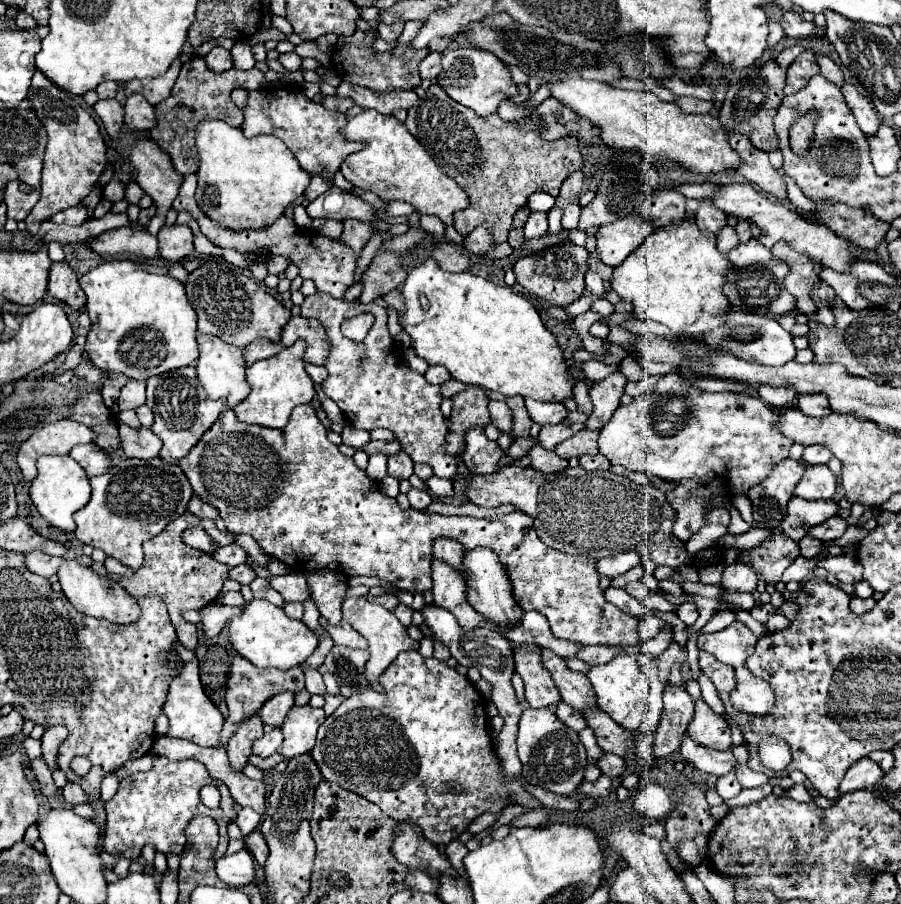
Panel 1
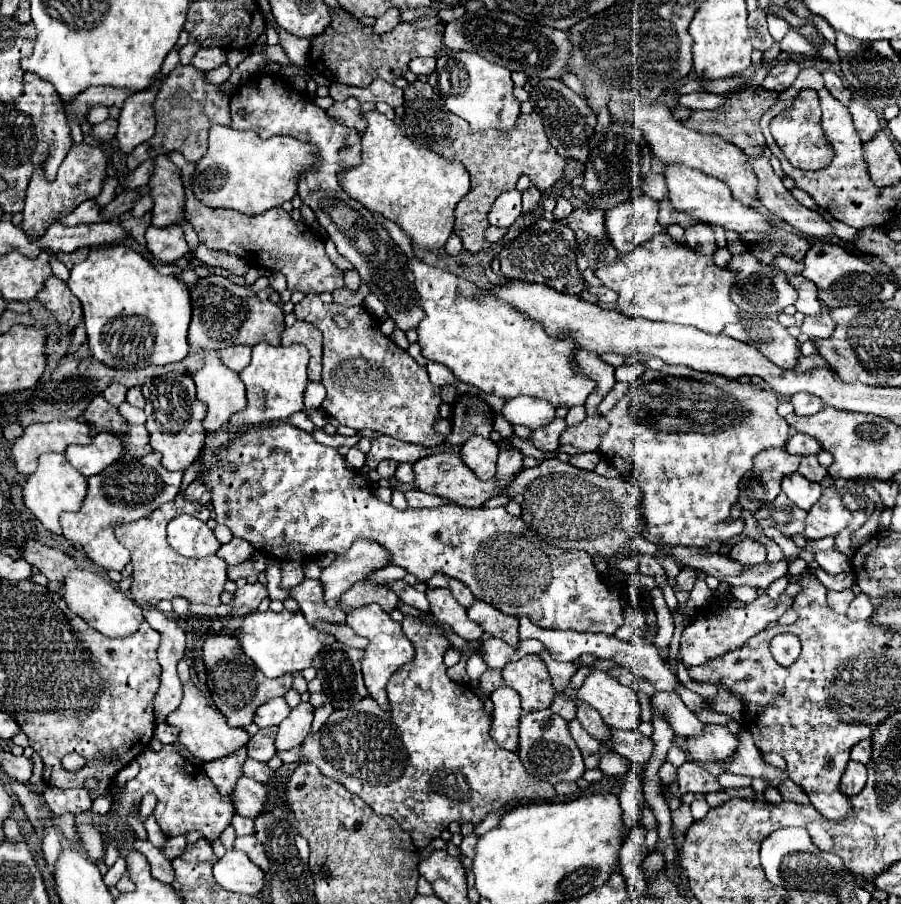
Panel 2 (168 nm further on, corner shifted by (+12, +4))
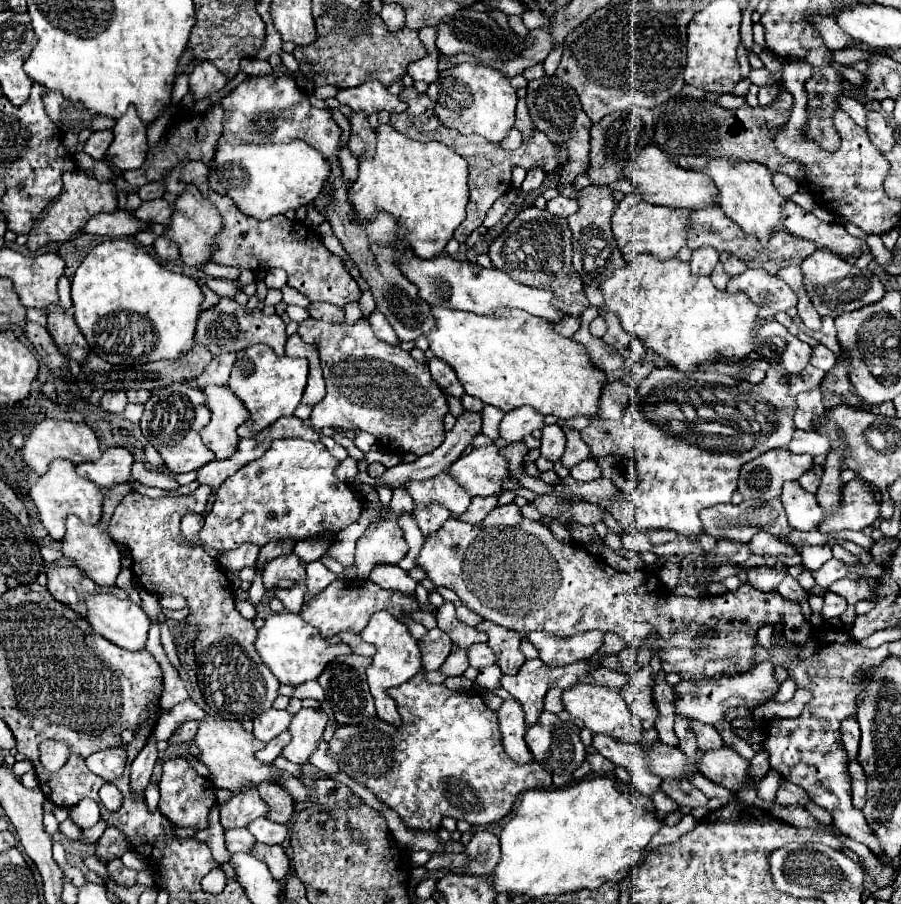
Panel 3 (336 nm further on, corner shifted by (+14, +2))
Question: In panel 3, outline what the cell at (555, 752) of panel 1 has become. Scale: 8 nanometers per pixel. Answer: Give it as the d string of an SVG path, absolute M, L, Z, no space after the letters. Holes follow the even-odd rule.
M546 710L540 714L534 726L528 726L524 740L532 752L534 762L538 762L540 766L546 766L550 774L572 774L586 758L586 748L578 738L578 730L572 724L562 722L556 714Z

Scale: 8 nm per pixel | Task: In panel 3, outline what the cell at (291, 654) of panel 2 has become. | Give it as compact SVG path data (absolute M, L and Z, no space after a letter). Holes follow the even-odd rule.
M282 612L272 614L266 618L264 626L258 630L256 638L256 650L270 668L270 672L280 680L280 684L302 684L308 680L316 680L316 676L324 670L324 666L334 660L340 654L350 654L352 650L346 644L330 644L326 642L318 630L314 630L310 624L302 620L300 614L294 612Z

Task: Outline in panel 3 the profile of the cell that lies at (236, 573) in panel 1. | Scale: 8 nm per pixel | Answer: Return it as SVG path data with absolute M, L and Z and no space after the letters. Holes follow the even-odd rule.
M276 540L276 542L268 542L266 546L260 548L260 556L258 556L258 562L256 562L256 568L264 568L268 562L272 562L274 558L280 558L280 556L286 556L290 554L294 548L294 542L292 540Z

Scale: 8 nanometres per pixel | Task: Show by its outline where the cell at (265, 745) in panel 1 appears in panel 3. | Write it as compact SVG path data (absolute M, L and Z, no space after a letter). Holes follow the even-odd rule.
M282 732L280 736L276 736L274 740L270 740L258 754L256 754L256 758L260 760L260 762L266 762L266 764L272 764L278 756L280 756L280 752L282 752L282 748L286 746L290 742L290 734L288 732Z

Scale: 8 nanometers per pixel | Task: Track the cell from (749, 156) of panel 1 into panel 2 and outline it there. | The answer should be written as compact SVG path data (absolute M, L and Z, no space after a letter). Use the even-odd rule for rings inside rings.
M760 156L756 160L748 158L748 162L752 164L752 170L756 172L756 178L758 178L760 204L768 212L776 214L780 220L788 222L790 226L804 232L806 236L830 238L834 234L832 226L822 218L822 214L802 206L790 194L790 190L782 184L782 178L772 170L770 160L766 156Z

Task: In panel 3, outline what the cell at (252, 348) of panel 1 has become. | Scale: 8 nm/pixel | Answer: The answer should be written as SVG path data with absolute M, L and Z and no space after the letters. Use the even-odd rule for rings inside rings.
M220 354L220 356L214 356L214 360L210 362L210 366L196 380L198 388L202 388L204 384L226 384L234 362L236 362L236 354Z

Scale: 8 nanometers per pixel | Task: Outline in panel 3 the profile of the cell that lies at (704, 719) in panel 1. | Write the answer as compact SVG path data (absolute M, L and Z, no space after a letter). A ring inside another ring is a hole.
M728 746L718 750L706 750L698 762L698 770L712 782L736 792L746 784L748 760Z

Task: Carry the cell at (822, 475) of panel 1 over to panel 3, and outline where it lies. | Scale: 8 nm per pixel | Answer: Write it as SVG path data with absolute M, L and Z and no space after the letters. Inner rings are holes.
M786 482L780 500L786 508L786 516L792 528L808 532L816 530L816 526L822 522L822 506L818 506L814 494L804 490L798 482Z

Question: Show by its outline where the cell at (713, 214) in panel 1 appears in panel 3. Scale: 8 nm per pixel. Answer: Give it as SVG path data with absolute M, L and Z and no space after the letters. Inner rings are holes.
M702 246L692 252L690 268L694 274L710 274L718 262L718 252L710 246Z

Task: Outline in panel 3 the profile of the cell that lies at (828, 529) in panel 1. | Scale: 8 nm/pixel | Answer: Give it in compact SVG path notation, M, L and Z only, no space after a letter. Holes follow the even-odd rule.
M852 480L842 486L842 502L838 510L824 514L820 532L864 530L878 520L878 504L872 496L872 488L862 480Z

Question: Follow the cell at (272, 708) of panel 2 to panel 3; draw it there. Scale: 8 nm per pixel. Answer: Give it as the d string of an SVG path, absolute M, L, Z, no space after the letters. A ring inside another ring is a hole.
M270 708L266 712L262 712L258 718L254 718L254 736L262 742L268 742L272 738L276 738L280 732L284 732L290 724L292 716L288 710L276 710Z

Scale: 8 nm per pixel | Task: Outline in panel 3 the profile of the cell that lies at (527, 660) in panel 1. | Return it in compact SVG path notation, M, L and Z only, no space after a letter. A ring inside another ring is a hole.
M536 658L536 660L526 660L526 662L520 666L518 674L514 674L514 676L504 674L504 676L500 678L500 684L502 684L504 690L508 690L510 696L514 696L514 698L522 704L524 714L526 714L526 724L532 726L532 724L538 720L540 712L542 712L542 702L544 702L544 696L546 696L546 692L548 692L550 688L554 688L554 686L564 686L564 688L576 686L578 680L582 680L584 676L588 676L590 672L594 672L596 668L598 668L598 666L594 666L590 660L588 660L588 662L582 662L582 664L570 664L570 666L562 666L562 668L550 668L550 666L546 666L542 660Z

